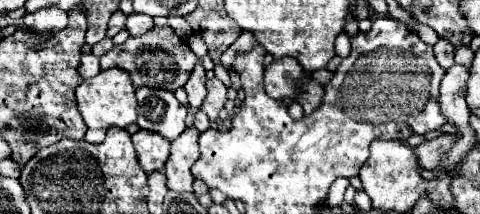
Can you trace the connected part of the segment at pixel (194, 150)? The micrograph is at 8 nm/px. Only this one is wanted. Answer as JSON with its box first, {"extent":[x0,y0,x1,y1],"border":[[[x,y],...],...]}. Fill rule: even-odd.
{"extent":[164,127,200,193],"border":[[[188,127],[176,141],[172,141],[172,151],[164,169],[170,191],[176,191],[176,193],[192,191],[194,177],[190,173],[190,167],[200,157],[198,135],[200,133],[196,127]]]}

